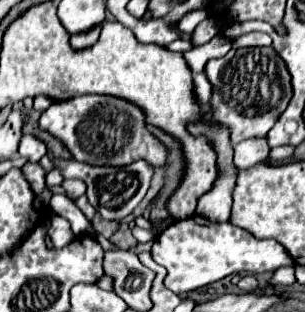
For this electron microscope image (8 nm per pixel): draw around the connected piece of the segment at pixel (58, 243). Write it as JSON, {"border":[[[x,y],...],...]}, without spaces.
{"border":[[[55,215],[55,217],[51,219],[49,237],[51,237],[51,241],[53,241],[53,247],[63,247],[63,245],[71,243],[75,235],[73,235],[73,231],[71,231],[71,227],[69,227],[69,221],[63,219],[63,217],[59,217],[59,215]]]}

